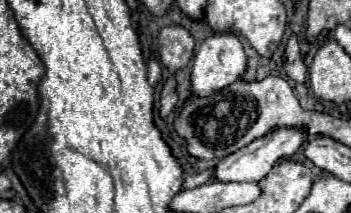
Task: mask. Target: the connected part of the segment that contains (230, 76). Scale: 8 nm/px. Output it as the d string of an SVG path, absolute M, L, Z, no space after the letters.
M215 34L207 38L201 48L195 52L193 68L191 68L191 94L193 96L213 96L221 92L221 88L237 82L247 68L247 56L243 52L243 44L235 34Z

